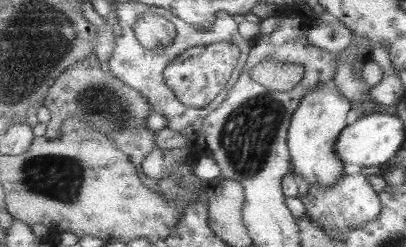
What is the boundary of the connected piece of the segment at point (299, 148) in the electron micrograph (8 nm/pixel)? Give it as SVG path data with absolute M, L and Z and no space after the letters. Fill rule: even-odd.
M318 85L314 91L302 97L300 107L296 109L289 130L289 149L293 159L293 172L305 178L309 187L334 187L342 173L350 170L337 155L337 143L348 127L348 113L352 102L338 87Z

